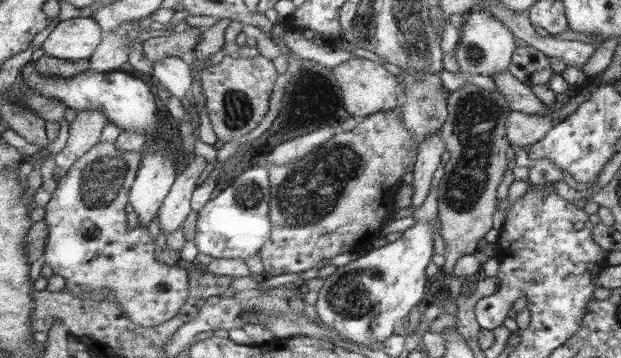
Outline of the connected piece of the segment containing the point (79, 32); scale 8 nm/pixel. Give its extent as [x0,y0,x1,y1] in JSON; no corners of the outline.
[43,17,102,61]

